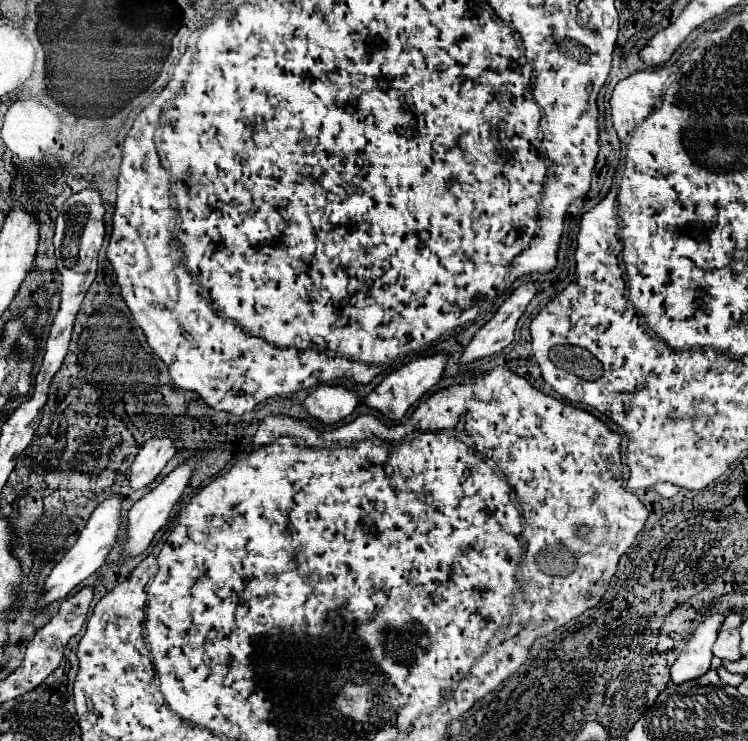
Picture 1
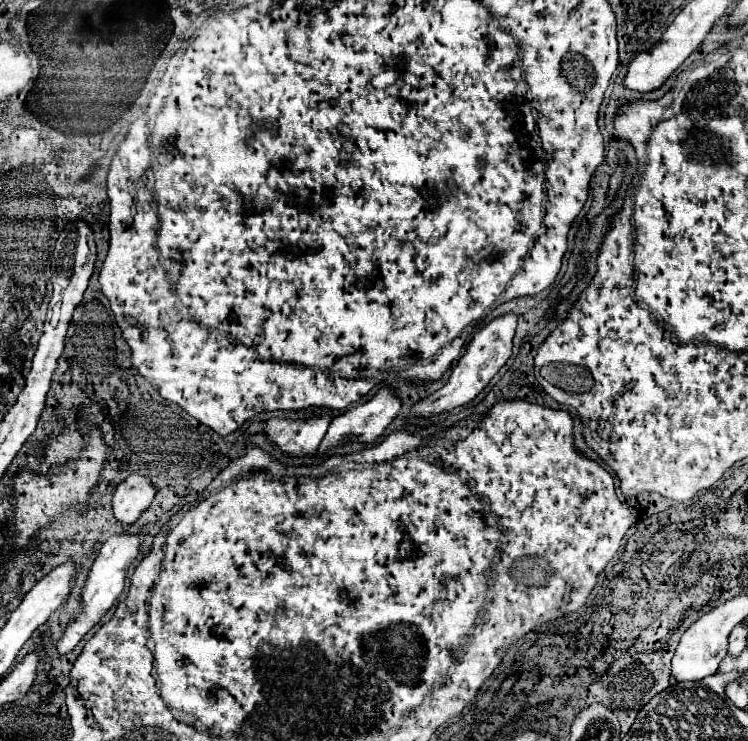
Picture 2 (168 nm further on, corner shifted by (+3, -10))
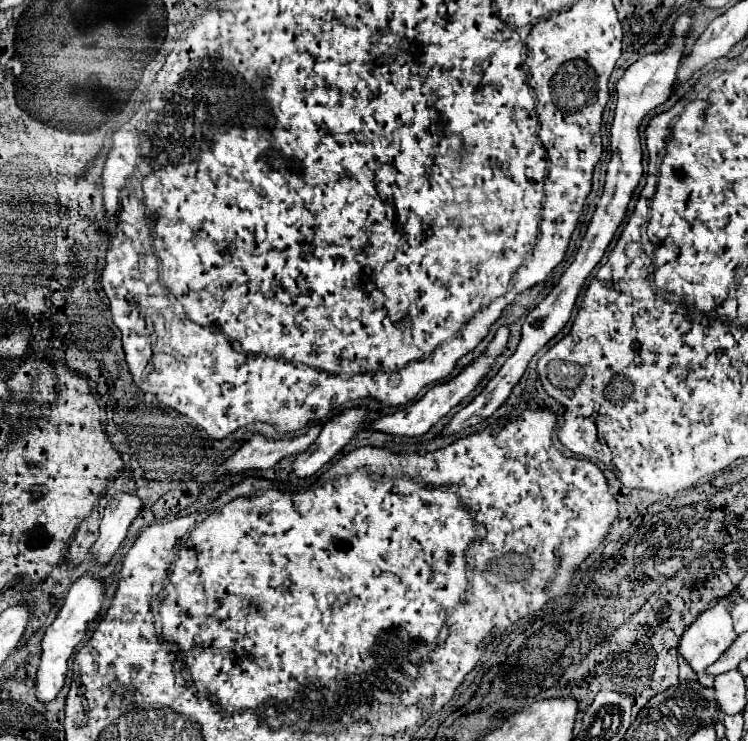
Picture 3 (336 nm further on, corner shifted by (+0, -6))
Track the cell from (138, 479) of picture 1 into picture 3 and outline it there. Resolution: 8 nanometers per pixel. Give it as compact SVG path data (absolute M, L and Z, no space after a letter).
M117 493L109 501L109 505L105 507L105 515L101 519L99 537L89 549L97 567L105 567L111 561L113 553L119 549L131 521L139 515L141 507L143 507L141 499L129 493Z

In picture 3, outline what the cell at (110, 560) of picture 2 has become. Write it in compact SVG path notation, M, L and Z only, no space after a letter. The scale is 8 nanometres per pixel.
M91 573L83 575L79 581L75 581L65 595L65 601L55 617L55 621L47 627L43 641L41 641L41 661L37 667L37 677L35 677L35 695L41 703L49 703L57 697L61 687L65 685L65 675L67 675L67 661L73 655L75 647L83 641L85 633L93 625L101 603L105 599L105 589L107 585L103 581L97 581Z

